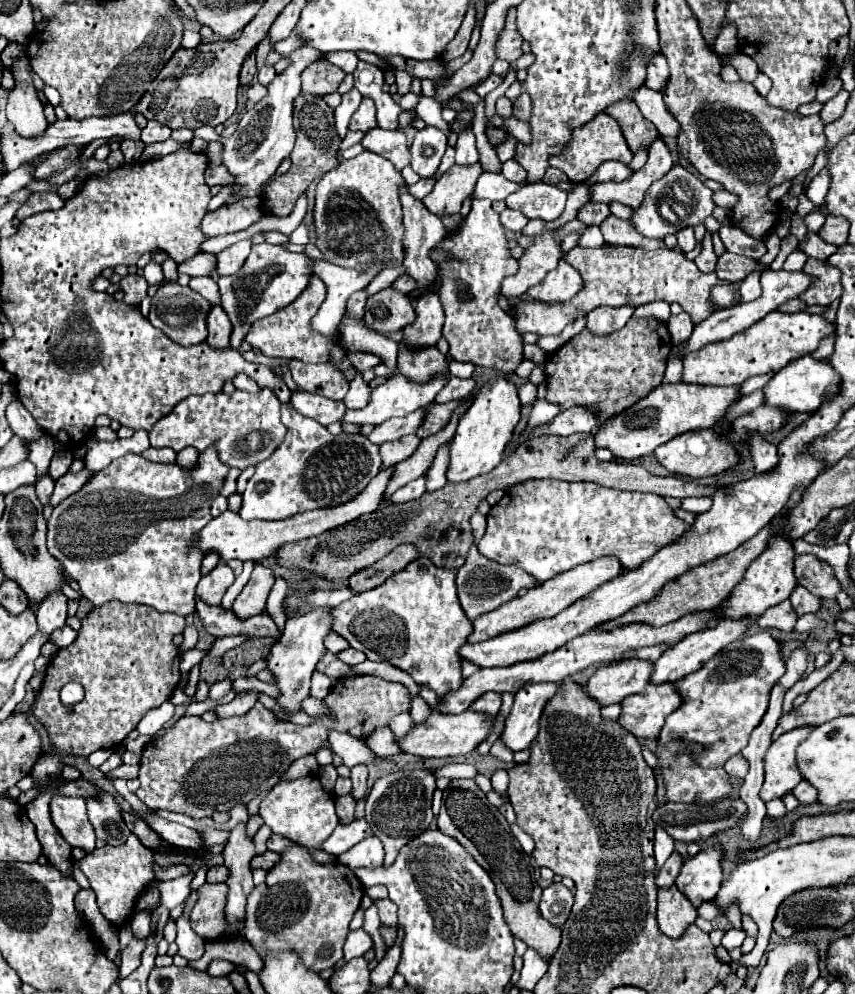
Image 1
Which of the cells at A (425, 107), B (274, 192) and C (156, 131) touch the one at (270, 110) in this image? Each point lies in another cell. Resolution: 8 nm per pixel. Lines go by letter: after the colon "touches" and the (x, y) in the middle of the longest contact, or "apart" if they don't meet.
A: apart
B: touches (293, 125)
C: apart

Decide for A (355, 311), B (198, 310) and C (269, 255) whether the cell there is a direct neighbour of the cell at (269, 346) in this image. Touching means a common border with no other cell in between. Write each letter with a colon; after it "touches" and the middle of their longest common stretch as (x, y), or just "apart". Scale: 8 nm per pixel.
A: touches (340, 335)
B: apart
C: touches (279, 309)

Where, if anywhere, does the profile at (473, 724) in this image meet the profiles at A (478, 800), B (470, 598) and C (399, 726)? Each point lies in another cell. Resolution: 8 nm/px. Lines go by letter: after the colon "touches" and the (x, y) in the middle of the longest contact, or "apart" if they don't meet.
A: apart
B: apart
C: touches (405, 733)

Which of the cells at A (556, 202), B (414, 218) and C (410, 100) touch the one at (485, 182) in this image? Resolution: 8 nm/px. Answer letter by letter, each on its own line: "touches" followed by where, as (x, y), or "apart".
A: touches (512, 192)
B: apart
C: apart

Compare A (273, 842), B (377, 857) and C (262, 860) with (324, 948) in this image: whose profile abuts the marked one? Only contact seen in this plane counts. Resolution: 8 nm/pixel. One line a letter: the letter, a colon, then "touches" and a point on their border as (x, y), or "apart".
A: touches (287, 847)
B: touches (345, 864)
C: touches (275, 863)

